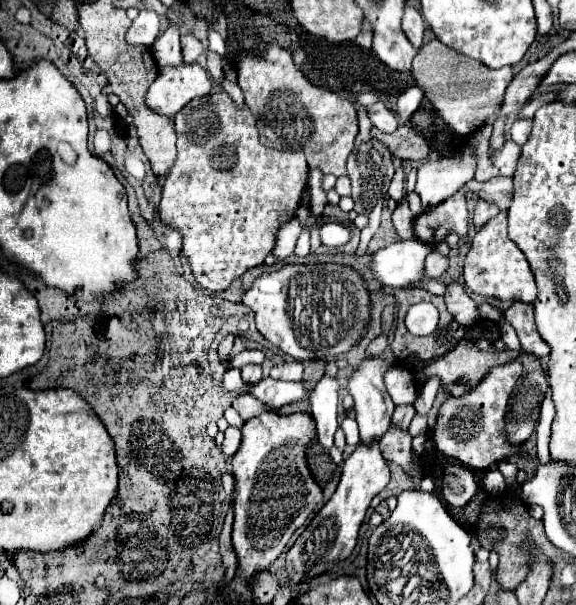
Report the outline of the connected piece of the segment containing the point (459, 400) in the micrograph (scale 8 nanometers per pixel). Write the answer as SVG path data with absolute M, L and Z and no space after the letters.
M509 361L507 365L501 365L501 367L495 367L483 381L481 385L471 391L469 395L465 397L449 397L441 407L445 409L445 405L457 405L457 413L439 413L437 415L437 423L433 427L433 441L437 445L437 449L443 453L443 455L449 455L453 459L459 459L463 465L467 467L473 467L473 469L489 469L489 465L505 459L507 455L511 453L519 453L519 447L515 445L509 445L509 441L505 441L505 407L507 407L507 399L509 399L509 393L515 385L515 381L519 379L521 375L521 363L519 361Z

